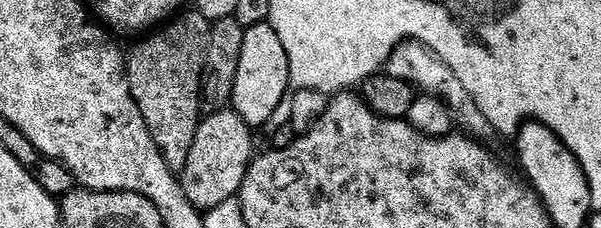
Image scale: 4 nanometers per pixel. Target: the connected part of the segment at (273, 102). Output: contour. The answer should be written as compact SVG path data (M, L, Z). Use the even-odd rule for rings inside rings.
M269 23L247 29L231 100L235 112L241 115L245 124L252 127L265 124L278 111L279 104L288 100L293 85L290 68L291 60L285 55L285 47L281 47L281 39L277 39L277 31L273 31Z

